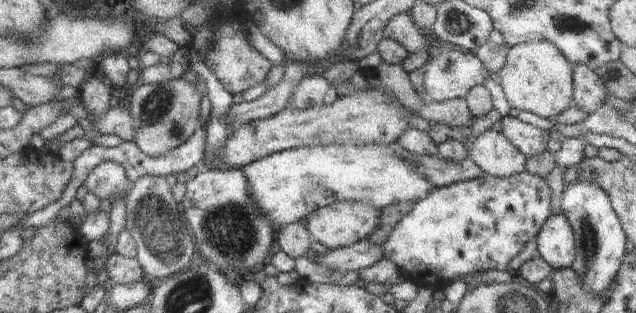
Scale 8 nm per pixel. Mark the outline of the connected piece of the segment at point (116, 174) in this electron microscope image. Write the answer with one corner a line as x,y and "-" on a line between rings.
113,161
98,164
84,180
83,185
99,199
108,199
110,202
120,197
126,199
126,195
133,187
133,183
130,183
126,175
126,169

